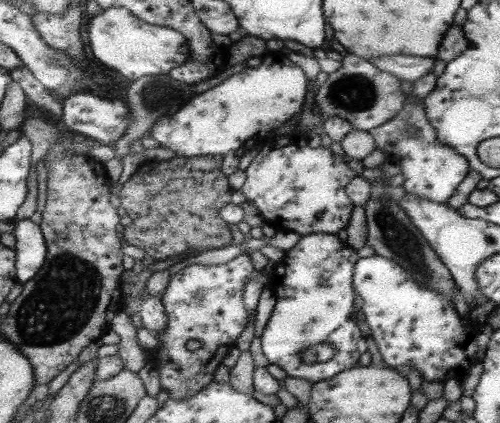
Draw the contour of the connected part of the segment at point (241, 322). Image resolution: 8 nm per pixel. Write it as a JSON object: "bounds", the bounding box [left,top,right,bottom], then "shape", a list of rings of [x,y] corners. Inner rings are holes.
{"bounds":[152,253,254,399],"shape":[[[243,253],[227,264],[220,266],[194,264],[172,276],[170,286],[163,297],[168,315],[170,315],[170,328],[159,337],[162,346],[152,351],[152,362],[161,369],[162,388],[169,390],[170,396],[174,399],[186,399],[197,395],[198,391],[214,382],[214,370],[218,368],[220,362],[223,362],[220,358],[224,358],[226,352],[234,348],[237,338],[246,327],[249,315],[244,304],[242,284],[244,284],[244,278],[254,270],[250,260],[248,254]],[[194,340],[198,340],[202,347],[188,350],[188,342],[195,342]]]}

